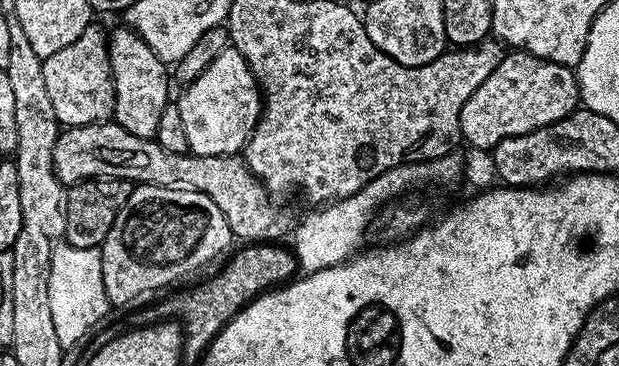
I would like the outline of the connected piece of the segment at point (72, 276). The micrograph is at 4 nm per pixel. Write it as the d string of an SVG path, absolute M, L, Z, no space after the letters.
M61 242L52 250L52 268L50 269L50 313L54 313L54 329L58 332L58 341L65 349L72 349L75 343L83 344L105 322L110 312L110 304L102 285L102 257L97 248L78 249L69 243Z

